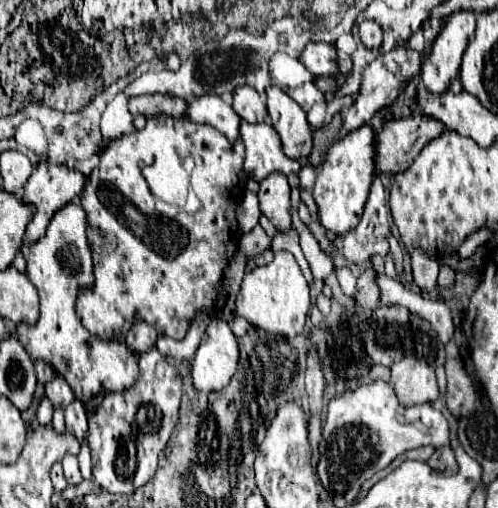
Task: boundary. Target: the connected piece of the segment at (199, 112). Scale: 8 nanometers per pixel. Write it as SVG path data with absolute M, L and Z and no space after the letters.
M202 94L186 108L186 118L196 124L208 124L214 126L218 132L222 132L228 140L236 140L240 116L232 110L230 104L222 102L218 94Z

